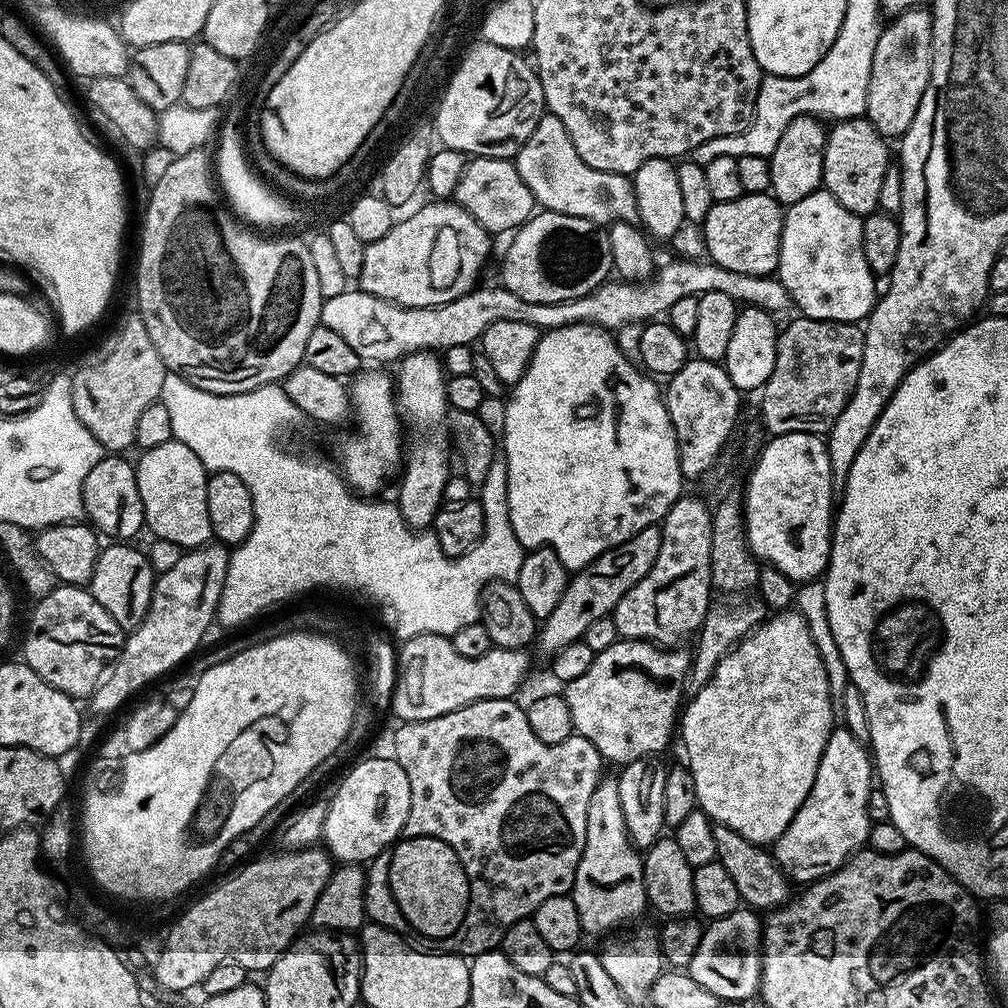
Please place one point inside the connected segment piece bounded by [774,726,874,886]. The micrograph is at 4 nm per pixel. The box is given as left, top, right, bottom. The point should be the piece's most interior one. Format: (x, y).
(833, 824)

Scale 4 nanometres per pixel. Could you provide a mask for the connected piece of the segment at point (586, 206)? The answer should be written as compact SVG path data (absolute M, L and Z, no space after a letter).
M551 114L541 116L534 134L516 151L514 163L522 182L530 186L537 205L541 209L558 214L570 214L574 218L586 218L601 226L609 226L618 220L635 221L640 211L636 205L636 192L629 177L606 170L594 170L578 158L566 126Z

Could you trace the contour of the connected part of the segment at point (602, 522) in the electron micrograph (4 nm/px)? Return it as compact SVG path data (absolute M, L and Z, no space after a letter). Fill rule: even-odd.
M581 322L547 329L536 343L534 354L528 363L526 374L518 383L511 385L510 395L506 400L506 422L502 439L504 453L502 459L508 468L508 501L510 502L510 526L514 530L516 540L525 550L533 548L552 548L562 560L569 573L575 574L586 567L594 558L598 558L607 548L626 542L626 538L634 538L642 530L659 525L674 502L682 495L682 477L680 475L680 455L676 431L670 422L665 393L656 384L651 375L645 374L637 365L631 364L616 345L615 335L609 329L599 328L597 324Z

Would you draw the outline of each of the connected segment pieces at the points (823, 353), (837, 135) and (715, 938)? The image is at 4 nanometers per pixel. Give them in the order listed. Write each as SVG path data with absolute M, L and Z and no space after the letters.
M799 318L800 320L792 320L788 325L783 325L782 331L776 338L776 361L774 362L774 370L770 370L770 378L759 389L760 396L760 420L764 423L763 431L772 436L781 436L782 434L790 434L791 432L815 432L817 434L827 433L829 428L834 426L836 416L842 414L842 410L846 406L846 402L854 394L854 386L858 382L858 374L862 370L862 350L864 349L864 330L859 323L847 324L846 322L834 322L833 320L810 320L807 318Z
M866 118L841 120L831 127L824 138L823 187L842 202L846 210L861 218L869 216L880 206L878 194L882 190L882 178L886 178L886 170L890 167L889 141Z
M741 906L730 914L711 921L702 934L702 942L698 942L698 950L694 950L694 958L690 965L690 973L695 982L705 990L710 990L720 1002L726 1000L748 1000L760 991L764 954L762 951L762 920L753 909Z

